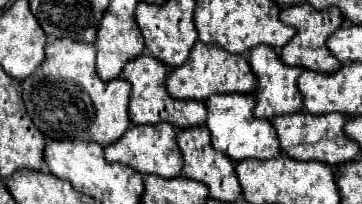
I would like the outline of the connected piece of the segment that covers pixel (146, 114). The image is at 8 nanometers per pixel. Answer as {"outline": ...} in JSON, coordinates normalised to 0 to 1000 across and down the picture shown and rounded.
{"outline":[[[384,265],[367,284],[367,304],[351,304],[334,373],[362,412],[362,480],[356,480],[356,578],[367,608],[434,608],[434,598],[467,598],[478,627],[506,637],[528,618],[566,608],[572,529],[550,490],[483,490],[461,461],[456,431],[456,373],[461,333],[450,304],[417,284],[417,265]]]}

